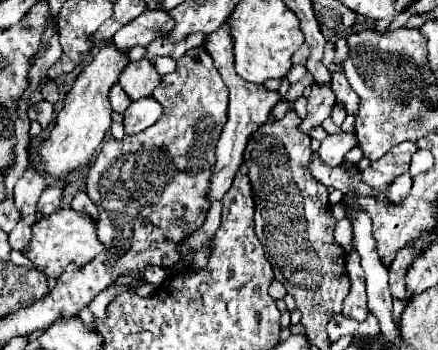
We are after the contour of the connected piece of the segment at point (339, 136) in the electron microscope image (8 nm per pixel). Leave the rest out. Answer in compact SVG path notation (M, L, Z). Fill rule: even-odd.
M336 133L336 135L328 135L322 141L318 153L326 165L338 167L342 163L342 157L346 155L346 151L350 151L352 147L356 147L354 133Z

